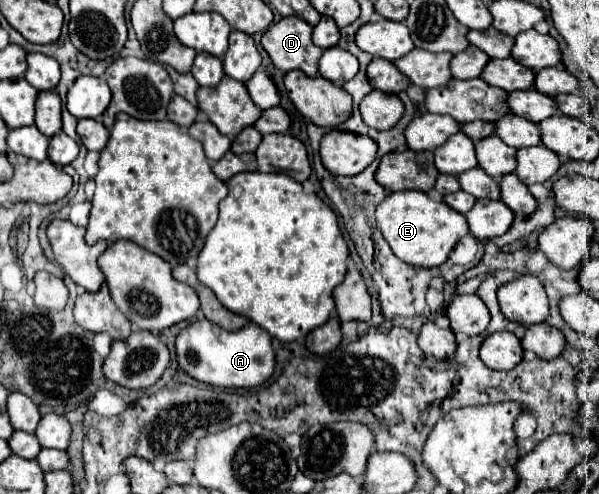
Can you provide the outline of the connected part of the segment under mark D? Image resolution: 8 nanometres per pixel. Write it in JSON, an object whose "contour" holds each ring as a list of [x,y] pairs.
{"contour":[[[296,16],[282,18],[262,36],[262,48],[282,72],[302,70],[306,76],[318,76],[322,50],[312,42],[312,26]]]}

